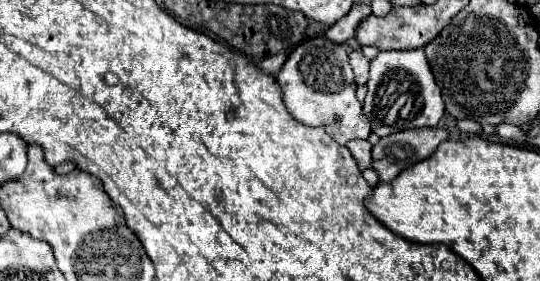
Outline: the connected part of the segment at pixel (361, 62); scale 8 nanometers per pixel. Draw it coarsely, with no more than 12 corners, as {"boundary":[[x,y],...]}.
{"boundary":[[357,49],[349,55],[357,85],[369,77],[369,59]]}

